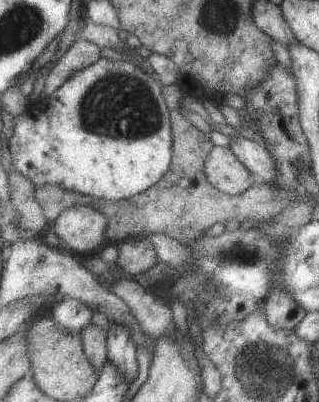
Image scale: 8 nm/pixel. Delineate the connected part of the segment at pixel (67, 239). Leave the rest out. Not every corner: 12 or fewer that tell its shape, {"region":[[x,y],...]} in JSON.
{"region":[[91,206],[67,208],[55,221],[65,247],[95,254],[107,216]]}

